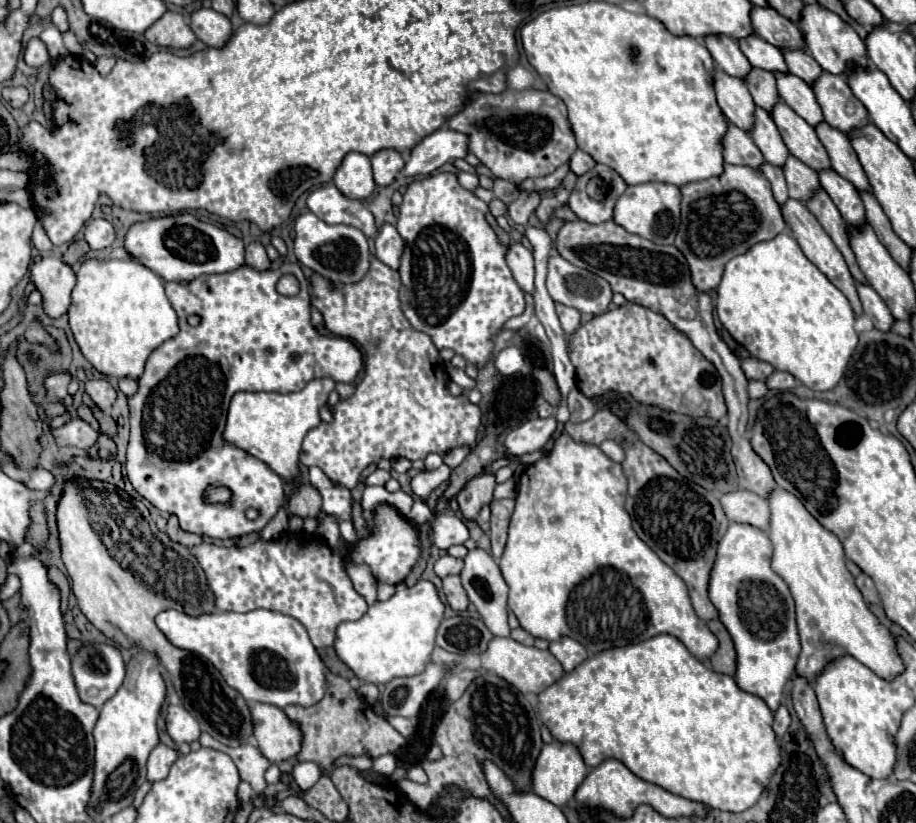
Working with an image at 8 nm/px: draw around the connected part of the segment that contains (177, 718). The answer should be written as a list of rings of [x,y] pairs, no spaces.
[[[169,705],[167,709],[167,733],[169,737],[179,745],[179,743],[191,743],[195,739],[199,739],[199,723],[197,719],[181,705]]]

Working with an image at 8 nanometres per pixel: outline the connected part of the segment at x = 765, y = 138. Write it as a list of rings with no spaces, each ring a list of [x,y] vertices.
[[[757,107],[755,111],[755,127],[751,131],[751,137],[755,141],[755,145],[759,147],[759,151],[763,153],[765,161],[775,165],[775,167],[785,167],[785,161],[789,157],[787,145],[783,143],[777,125],[773,123],[771,115],[767,111],[763,111],[761,107]]]

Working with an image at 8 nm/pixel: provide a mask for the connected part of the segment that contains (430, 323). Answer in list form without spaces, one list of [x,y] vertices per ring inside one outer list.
[[[437,173],[425,179],[413,181],[399,207],[397,231],[405,241],[405,251],[401,257],[401,283],[405,285],[403,313],[417,331],[423,331],[431,337],[437,349],[453,349],[463,355],[475,367],[487,363],[493,351],[493,335],[503,327],[509,317],[521,315],[525,309],[523,291],[511,275],[511,269],[505,263],[505,247],[497,241],[497,235],[485,221],[487,203],[459,185],[457,175]]]

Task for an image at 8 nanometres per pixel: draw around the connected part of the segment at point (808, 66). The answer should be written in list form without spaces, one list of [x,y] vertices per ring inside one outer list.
[[[787,51],[787,53],[783,53],[783,57],[785,57],[789,71],[793,75],[797,75],[799,79],[803,79],[809,87],[813,87],[813,83],[823,73],[819,63],[815,63],[815,59],[811,59],[811,55],[807,51]]]

